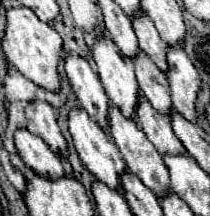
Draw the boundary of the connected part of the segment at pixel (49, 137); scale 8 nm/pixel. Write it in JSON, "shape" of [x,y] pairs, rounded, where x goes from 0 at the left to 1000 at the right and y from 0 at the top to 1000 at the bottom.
{"shape":[[[167,463],[167,472],[138,481],[138,500],[148,509],[129,509],[129,537],[138,537],[138,556],[167,583],[157,611],[176,630],[195,630],[262,713],[319,722],[319,667],[310,667],[310,639],[300,639],[281,583],[271,583],[262,509],[243,500],[243,481]]]}

